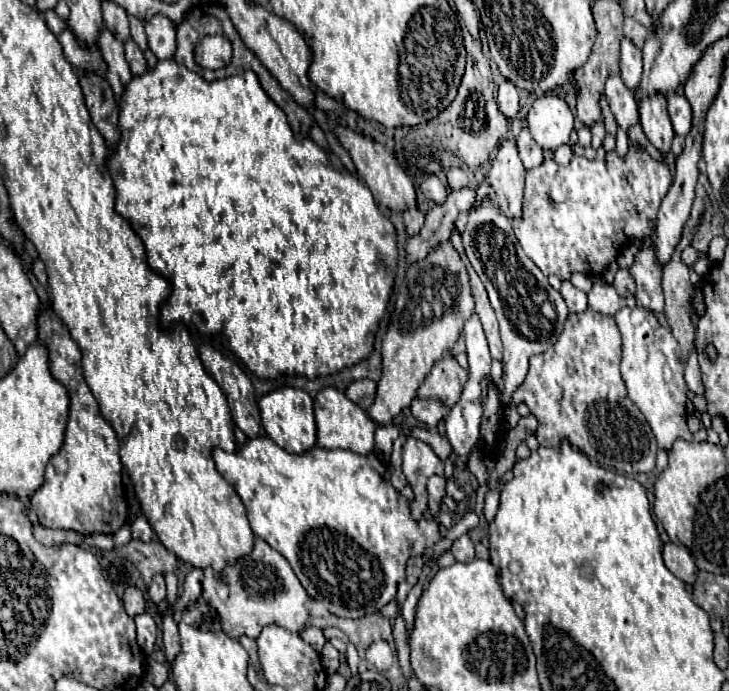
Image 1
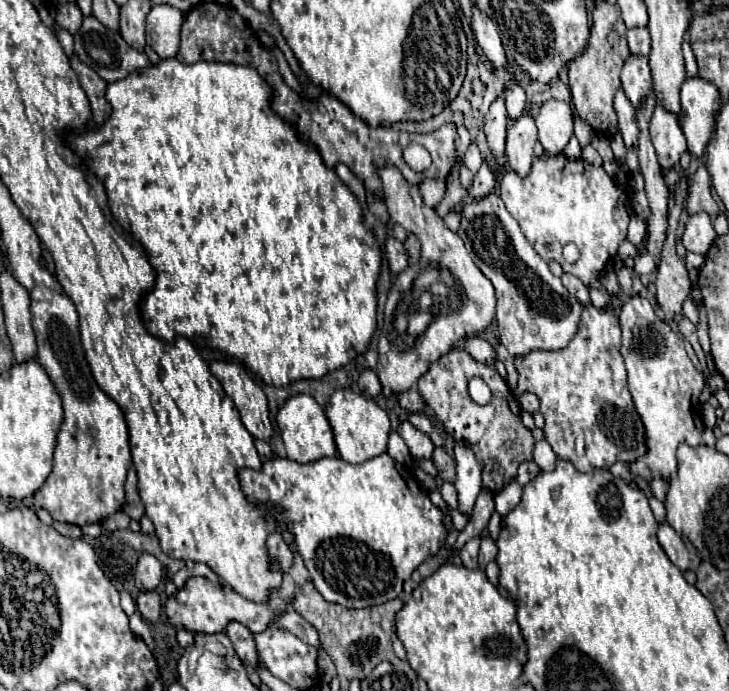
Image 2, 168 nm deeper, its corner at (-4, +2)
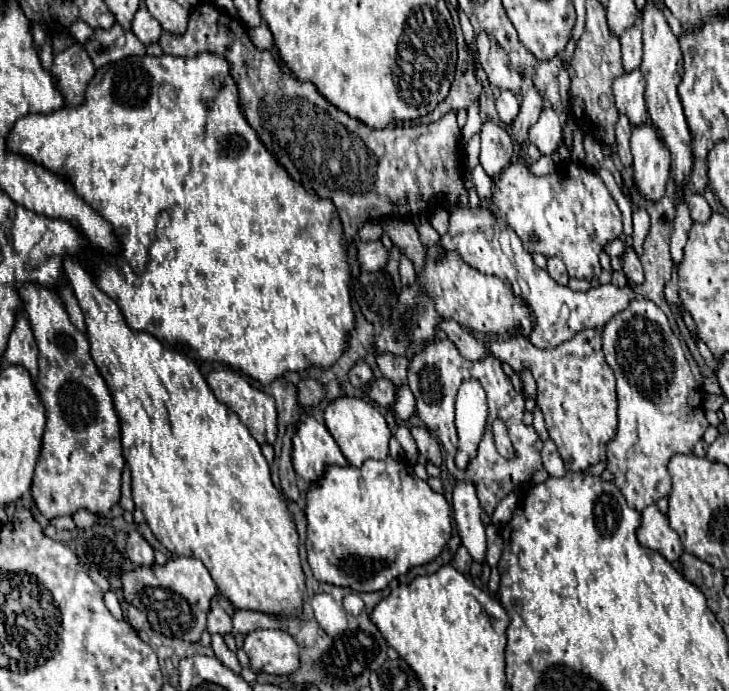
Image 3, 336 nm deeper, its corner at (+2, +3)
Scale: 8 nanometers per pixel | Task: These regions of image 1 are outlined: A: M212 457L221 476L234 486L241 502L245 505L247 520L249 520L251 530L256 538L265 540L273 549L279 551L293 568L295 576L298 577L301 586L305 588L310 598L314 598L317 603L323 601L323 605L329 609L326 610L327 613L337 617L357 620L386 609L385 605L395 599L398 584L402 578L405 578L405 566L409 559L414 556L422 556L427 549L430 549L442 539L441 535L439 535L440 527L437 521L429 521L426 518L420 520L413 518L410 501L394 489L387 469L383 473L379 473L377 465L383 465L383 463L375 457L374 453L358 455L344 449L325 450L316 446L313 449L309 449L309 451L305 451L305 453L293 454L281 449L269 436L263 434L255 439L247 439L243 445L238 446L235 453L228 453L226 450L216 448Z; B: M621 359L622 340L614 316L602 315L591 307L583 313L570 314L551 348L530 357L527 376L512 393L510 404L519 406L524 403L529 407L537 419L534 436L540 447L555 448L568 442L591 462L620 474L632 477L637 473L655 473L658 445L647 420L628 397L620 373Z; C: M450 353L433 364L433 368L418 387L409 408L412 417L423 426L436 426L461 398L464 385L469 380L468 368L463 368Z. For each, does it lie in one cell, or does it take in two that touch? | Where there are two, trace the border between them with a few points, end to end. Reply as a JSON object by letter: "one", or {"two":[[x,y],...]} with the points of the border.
{"A":"one","B":"one","C":{"two":[[415,396],[437,399],[449,408]]}}

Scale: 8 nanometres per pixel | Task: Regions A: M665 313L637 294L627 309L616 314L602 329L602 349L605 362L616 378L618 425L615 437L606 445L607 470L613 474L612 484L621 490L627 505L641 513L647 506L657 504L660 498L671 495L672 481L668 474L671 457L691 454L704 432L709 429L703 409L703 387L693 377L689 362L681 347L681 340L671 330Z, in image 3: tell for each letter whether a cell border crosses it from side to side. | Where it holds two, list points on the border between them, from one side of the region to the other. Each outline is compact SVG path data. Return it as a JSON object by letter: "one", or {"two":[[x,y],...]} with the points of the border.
{"A":"one"}

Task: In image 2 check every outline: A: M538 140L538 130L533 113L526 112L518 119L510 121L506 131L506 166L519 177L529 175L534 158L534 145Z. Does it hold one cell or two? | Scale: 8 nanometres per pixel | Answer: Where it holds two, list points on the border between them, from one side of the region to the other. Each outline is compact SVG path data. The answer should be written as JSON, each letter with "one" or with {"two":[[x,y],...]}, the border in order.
{"A":"one"}

